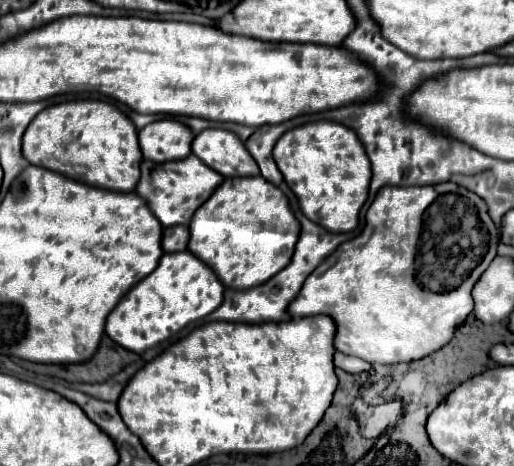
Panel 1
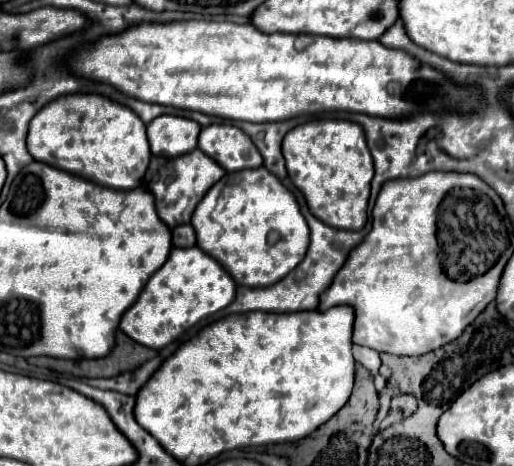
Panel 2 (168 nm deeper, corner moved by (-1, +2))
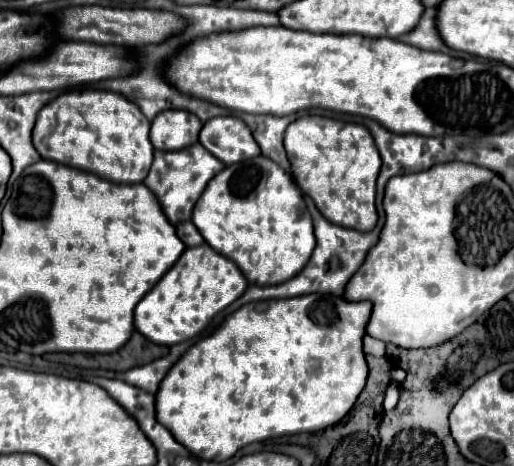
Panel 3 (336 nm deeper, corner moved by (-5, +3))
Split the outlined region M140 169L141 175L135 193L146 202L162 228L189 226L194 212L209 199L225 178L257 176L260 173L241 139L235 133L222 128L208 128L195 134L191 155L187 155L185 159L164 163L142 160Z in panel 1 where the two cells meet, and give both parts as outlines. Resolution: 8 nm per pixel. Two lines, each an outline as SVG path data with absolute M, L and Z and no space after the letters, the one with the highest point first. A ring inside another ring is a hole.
M208 128L195 134L191 154L225 178L257 176L260 173L241 139L222 128Z
M187 155L185 159L170 160L164 163L142 160L141 175L135 187L135 193L146 202L150 212L161 223L162 228L189 226L194 212L206 202L225 177L207 167L196 155Z

